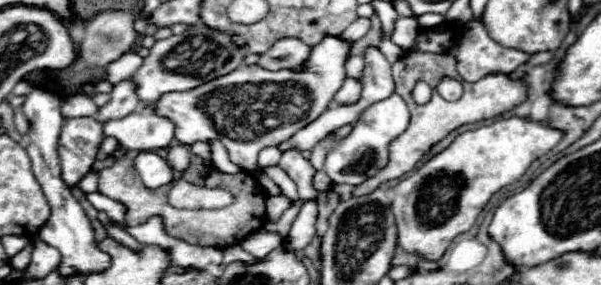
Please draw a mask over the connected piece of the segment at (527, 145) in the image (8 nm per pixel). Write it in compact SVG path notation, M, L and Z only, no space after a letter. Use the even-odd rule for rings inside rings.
M519 116L503 118L489 126L481 126L477 130L467 130L459 134L443 152L433 156L429 162L425 162L419 170L415 170L409 178L401 180L393 188L393 196L395 196L393 212L399 228L399 246L425 260L439 260L455 236L473 228L477 216L487 206L489 198L495 192L499 192L503 186L517 182L533 164L533 160L537 160L539 156L555 148L563 136L565 134L557 128L551 128L543 122L535 122L531 118L519 118Z

